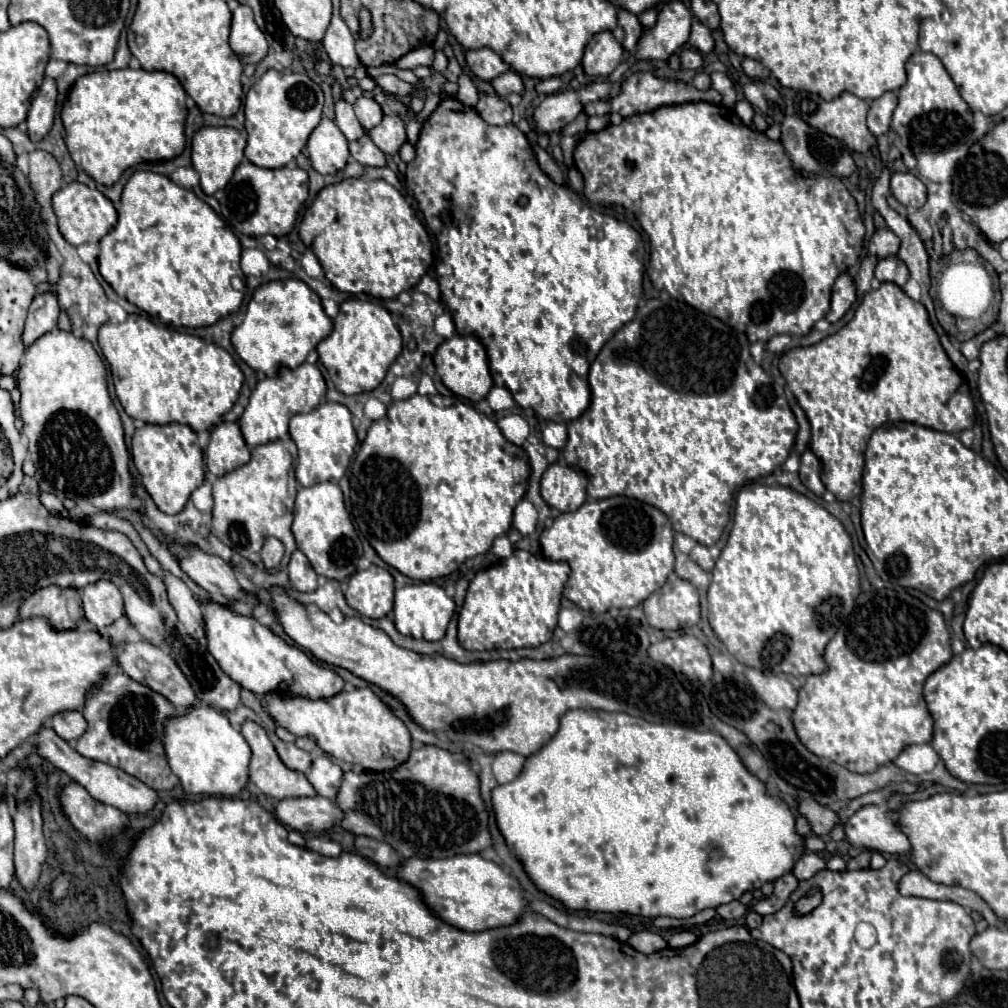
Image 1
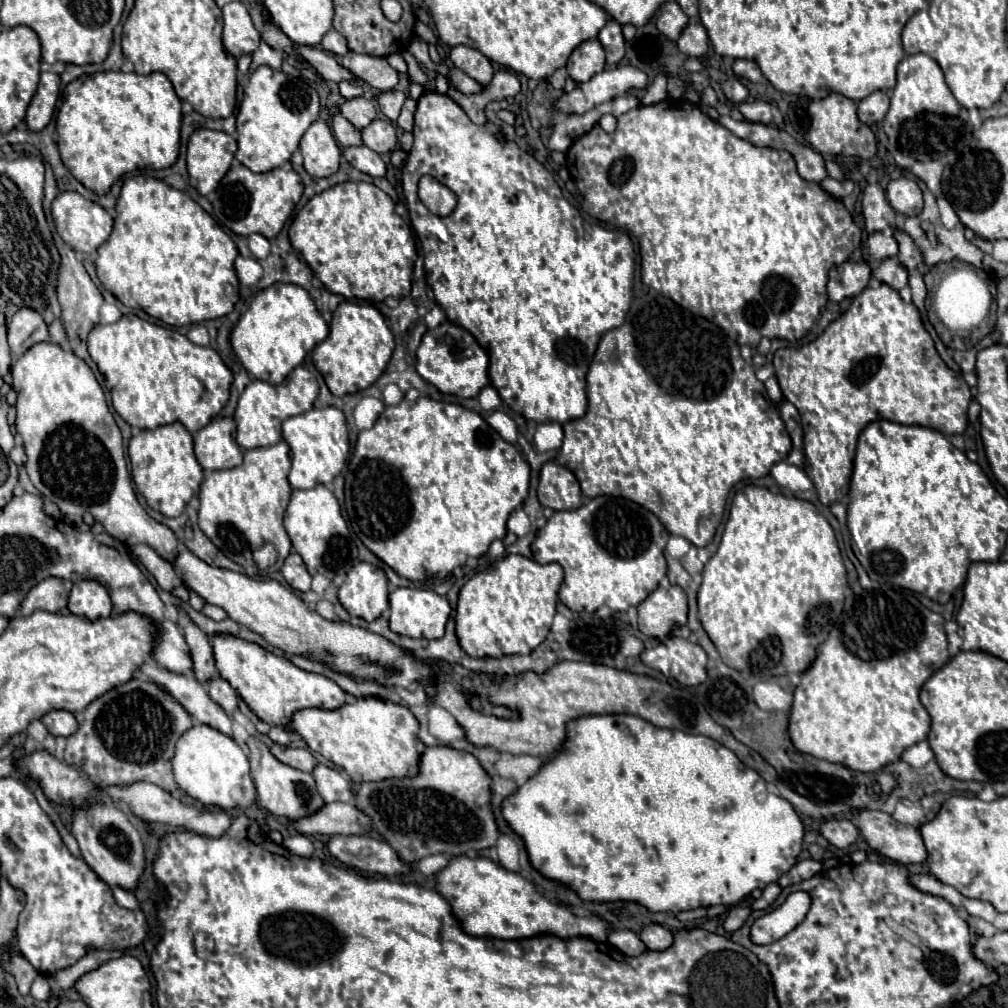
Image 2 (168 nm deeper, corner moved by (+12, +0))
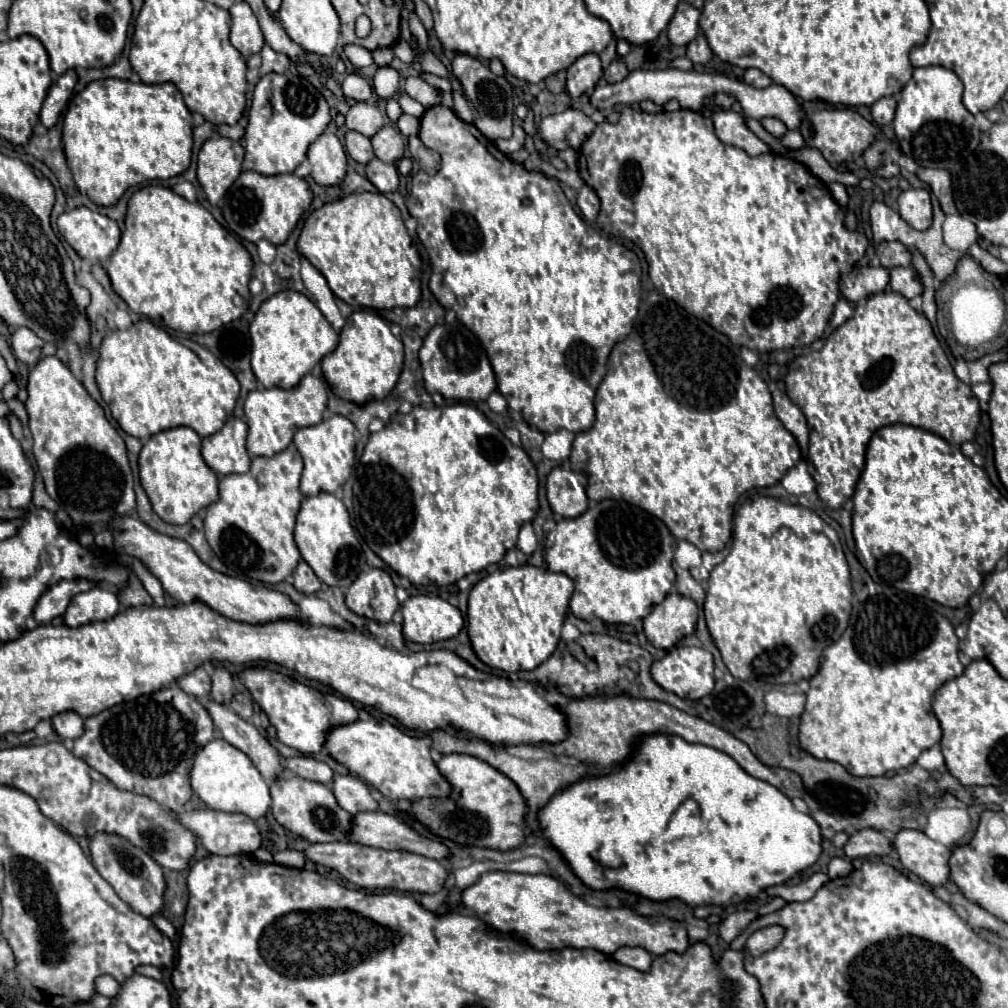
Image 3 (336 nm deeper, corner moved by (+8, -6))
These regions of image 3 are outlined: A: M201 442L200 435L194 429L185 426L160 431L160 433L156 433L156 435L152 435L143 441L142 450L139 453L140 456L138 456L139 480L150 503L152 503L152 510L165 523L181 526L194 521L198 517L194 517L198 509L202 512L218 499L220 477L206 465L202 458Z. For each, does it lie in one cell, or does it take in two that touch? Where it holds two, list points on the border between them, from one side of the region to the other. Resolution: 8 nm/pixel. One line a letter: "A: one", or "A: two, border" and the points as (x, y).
A: one

